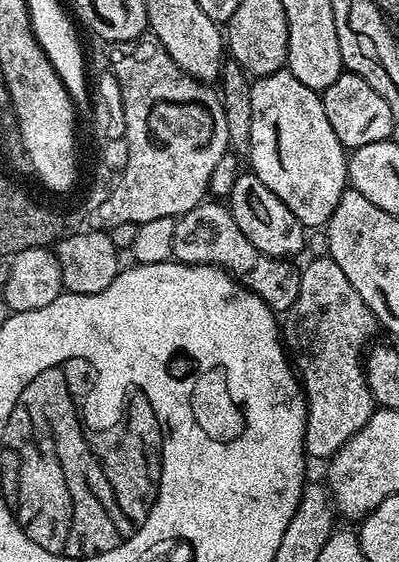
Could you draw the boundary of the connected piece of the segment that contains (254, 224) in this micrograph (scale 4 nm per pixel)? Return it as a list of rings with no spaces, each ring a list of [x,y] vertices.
[[[240,173],[229,196],[229,210],[233,221],[237,221],[237,229],[257,245],[261,253],[272,257],[295,257],[303,247],[305,228],[293,213],[279,200],[277,193],[265,185],[253,173]]]

